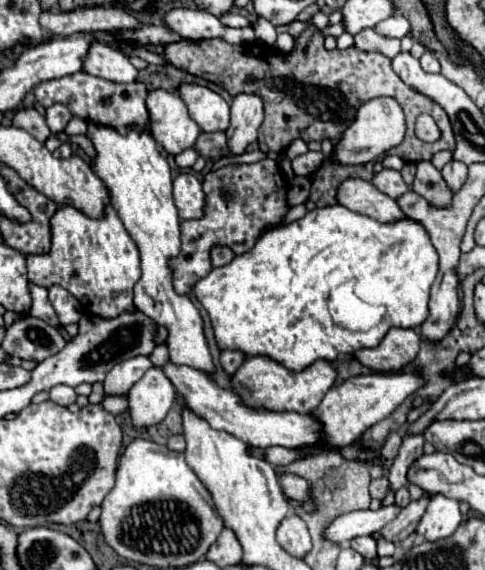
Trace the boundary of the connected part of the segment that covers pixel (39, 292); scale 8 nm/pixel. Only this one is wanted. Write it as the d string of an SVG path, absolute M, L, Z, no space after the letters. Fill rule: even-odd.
M30 283L30 295L32 295L32 307L28 313L32 317L38 317L38 319L50 323L52 327L58 327L60 323L58 323L56 311L54 311L54 307L50 307L50 301L48 301L48 289Z

